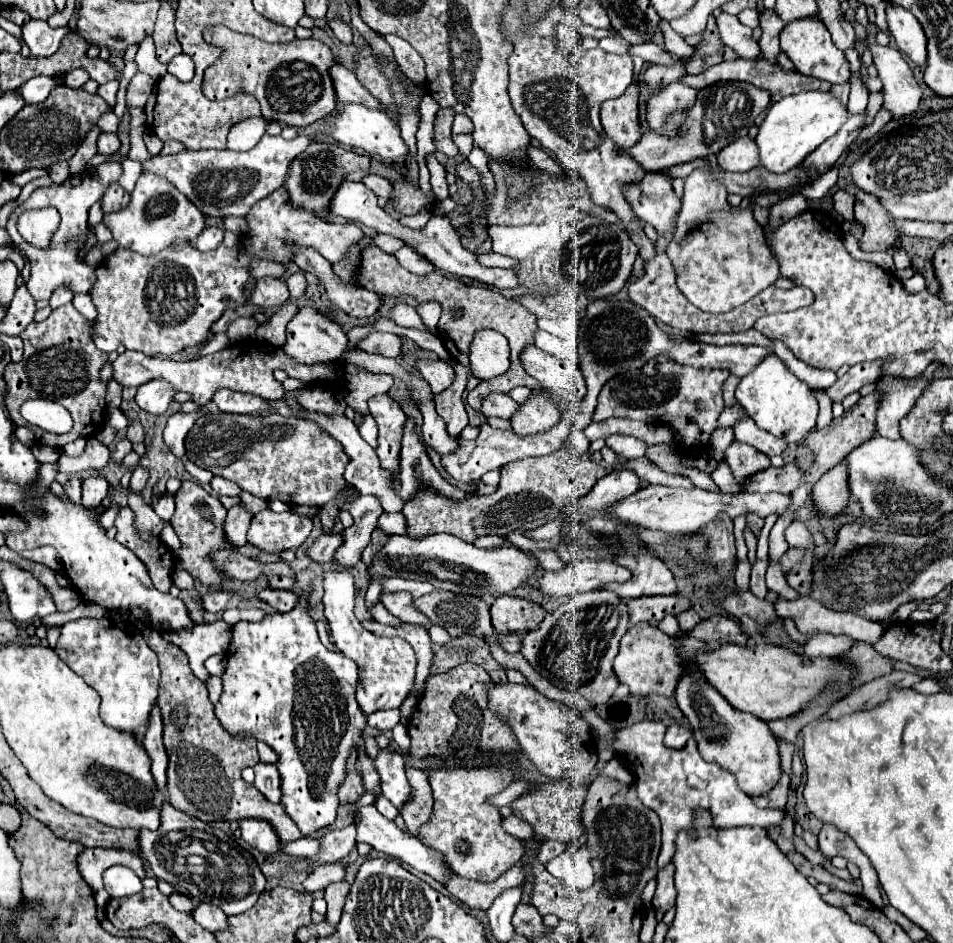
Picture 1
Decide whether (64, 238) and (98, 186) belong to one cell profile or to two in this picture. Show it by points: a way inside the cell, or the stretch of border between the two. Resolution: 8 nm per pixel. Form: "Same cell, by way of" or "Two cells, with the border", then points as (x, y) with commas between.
Same cell, by way of (72, 225)

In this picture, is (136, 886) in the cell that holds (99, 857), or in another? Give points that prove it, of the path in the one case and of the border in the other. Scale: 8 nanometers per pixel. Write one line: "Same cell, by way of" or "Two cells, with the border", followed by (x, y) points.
Two cells, with the border (104, 889), (103, 873), (108, 868), (110, 868), (110, 866), (127, 866), (128, 868), (130, 868), (130, 870), (133, 870), (141, 879)

